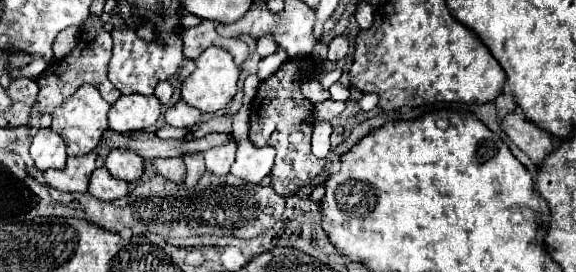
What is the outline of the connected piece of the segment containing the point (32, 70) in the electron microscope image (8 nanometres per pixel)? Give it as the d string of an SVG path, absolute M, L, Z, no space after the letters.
M38 57L38 59L32 59L32 63L30 63L28 67L24 67L17 77L34 79L34 77L40 75L44 69L46 69L46 61L44 61L42 57Z

